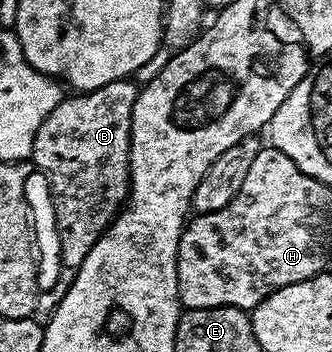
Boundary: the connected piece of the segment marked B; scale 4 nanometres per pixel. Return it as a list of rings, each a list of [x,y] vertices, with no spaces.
[[[131,78],[113,80],[113,84],[105,84],[96,90],[75,92],[64,97],[63,101],[45,116],[45,124],[37,128],[37,136],[33,140],[33,152],[30,161],[34,169],[47,177],[47,186],[51,189],[51,210],[55,213],[55,234],[59,237],[59,275],[51,287],[44,289],[37,300],[37,308],[33,315],[38,326],[44,327],[53,316],[57,304],[69,292],[81,264],[85,264],[85,256],[89,256],[89,248],[97,244],[97,240],[106,232],[116,214],[123,209],[127,195],[131,189],[131,121],[133,120],[133,104],[137,104],[140,92]]]

